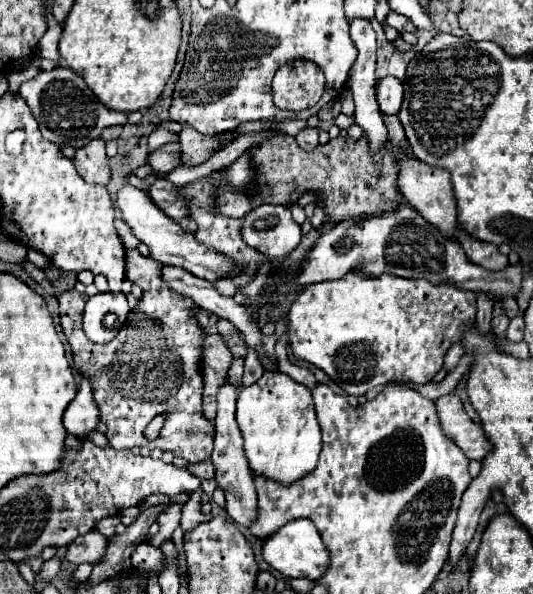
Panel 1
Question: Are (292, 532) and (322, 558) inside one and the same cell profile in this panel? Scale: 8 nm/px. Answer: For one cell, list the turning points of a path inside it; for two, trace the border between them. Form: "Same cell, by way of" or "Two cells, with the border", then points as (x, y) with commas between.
Same cell, by way of (301, 539), (316, 558)

